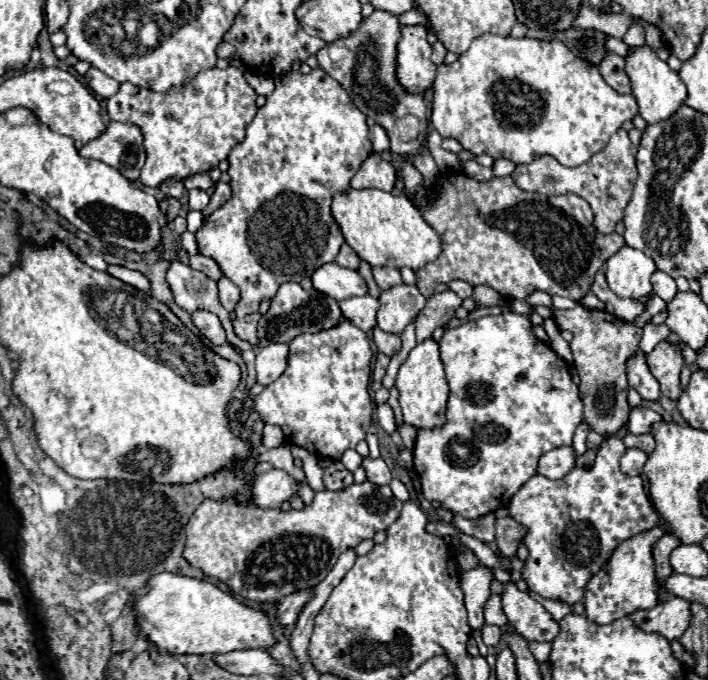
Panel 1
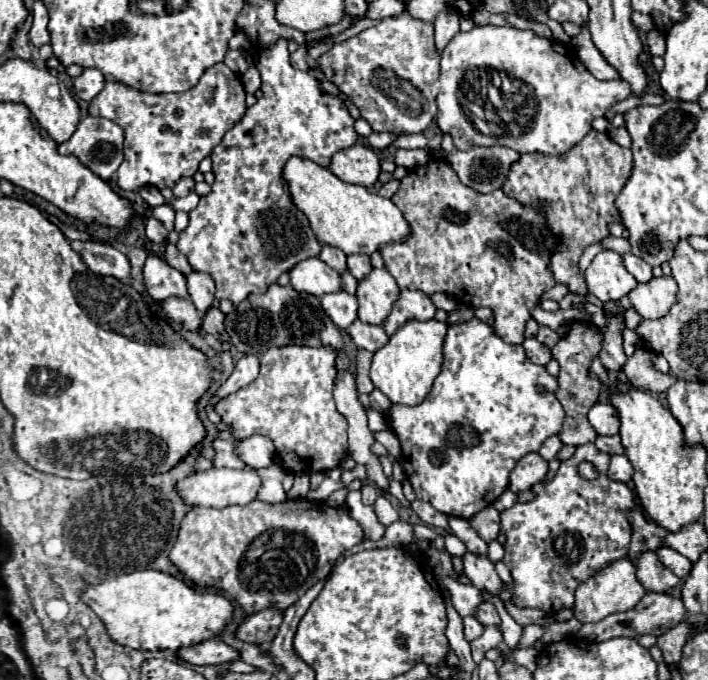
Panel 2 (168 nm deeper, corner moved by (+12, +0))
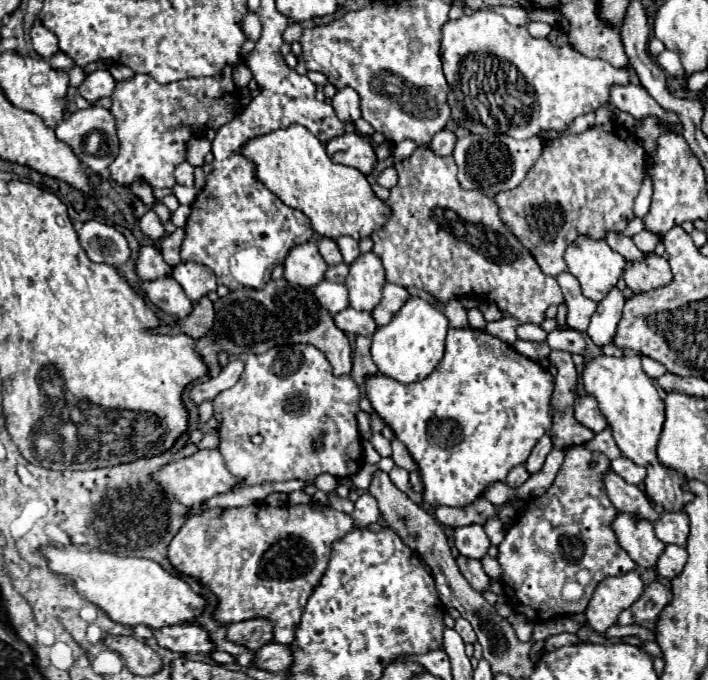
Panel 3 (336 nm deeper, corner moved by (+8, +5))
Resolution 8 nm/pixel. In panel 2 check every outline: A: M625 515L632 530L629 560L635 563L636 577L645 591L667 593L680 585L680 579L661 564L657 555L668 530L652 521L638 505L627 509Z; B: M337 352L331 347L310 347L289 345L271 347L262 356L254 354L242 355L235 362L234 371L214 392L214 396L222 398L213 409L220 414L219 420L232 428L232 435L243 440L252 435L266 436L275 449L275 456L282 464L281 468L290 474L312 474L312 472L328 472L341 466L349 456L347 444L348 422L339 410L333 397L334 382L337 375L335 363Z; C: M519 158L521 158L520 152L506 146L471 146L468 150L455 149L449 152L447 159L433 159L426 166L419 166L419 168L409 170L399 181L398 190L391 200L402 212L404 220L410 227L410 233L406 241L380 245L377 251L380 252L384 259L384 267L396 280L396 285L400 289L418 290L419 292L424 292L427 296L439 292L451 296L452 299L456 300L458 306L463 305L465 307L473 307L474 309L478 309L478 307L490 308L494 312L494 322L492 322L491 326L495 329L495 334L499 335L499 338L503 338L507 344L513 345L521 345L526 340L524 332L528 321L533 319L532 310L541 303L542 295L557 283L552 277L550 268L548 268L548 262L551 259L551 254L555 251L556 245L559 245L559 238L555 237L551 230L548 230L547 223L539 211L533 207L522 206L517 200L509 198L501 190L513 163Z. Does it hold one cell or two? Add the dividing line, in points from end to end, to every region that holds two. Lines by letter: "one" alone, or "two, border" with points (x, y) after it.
A: two, border (656, 551), (650, 549), (642, 551), (635, 559), (635, 562)
B: two, border (259, 357), (256, 377), (246, 385), (222, 398)
C: two, border (447, 159), (457, 177), (466, 185), (482, 193), (500, 190)

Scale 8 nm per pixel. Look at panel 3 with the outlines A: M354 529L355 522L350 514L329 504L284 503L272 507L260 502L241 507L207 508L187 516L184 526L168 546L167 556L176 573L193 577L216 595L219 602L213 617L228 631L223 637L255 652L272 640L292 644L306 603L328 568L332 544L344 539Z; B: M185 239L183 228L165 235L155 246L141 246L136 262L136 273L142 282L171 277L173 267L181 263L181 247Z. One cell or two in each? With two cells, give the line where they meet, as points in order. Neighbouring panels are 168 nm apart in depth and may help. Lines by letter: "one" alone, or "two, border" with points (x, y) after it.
A: two, border (224, 627), (231, 622), (260, 616), (266, 618), (271, 623), (273, 639)
B: two, border (157, 244), (160, 255), (172, 268)

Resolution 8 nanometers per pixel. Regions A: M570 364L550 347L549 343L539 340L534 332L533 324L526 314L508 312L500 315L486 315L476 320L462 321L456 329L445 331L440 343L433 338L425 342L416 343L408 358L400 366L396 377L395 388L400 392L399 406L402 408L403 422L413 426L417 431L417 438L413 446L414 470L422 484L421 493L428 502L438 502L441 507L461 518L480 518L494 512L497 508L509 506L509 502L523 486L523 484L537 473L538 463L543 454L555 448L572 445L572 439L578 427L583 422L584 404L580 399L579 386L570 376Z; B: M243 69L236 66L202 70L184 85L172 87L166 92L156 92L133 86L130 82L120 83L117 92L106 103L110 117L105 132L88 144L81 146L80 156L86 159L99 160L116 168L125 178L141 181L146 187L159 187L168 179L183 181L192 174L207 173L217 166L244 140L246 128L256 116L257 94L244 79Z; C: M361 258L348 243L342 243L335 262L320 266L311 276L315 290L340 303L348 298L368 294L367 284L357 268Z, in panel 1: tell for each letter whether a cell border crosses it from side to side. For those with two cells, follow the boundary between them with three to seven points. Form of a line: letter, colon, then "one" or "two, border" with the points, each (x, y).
A: two, border (439, 343), (438, 351), (448, 385), (445, 420), (441, 426), (421, 428), (417, 431)
B: two, border (110, 120), (133, 123), (143, 136), (146, 156), (140, 170), (139, 180)
C: two, border (335, 260), (345, 267), (356, 270)

